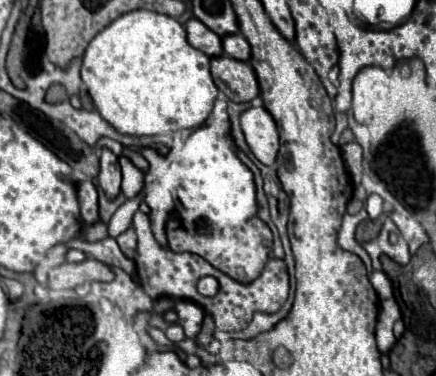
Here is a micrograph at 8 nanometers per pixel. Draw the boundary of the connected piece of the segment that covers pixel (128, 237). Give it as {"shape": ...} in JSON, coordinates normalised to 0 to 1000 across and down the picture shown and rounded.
{"shape":[[[294,609],[289,620],[280,620],[271,630],[271,652],[284,668],[284,678],[307,684],[307,673],[312,673],[312,620],[307,620],[307,609]]]}

